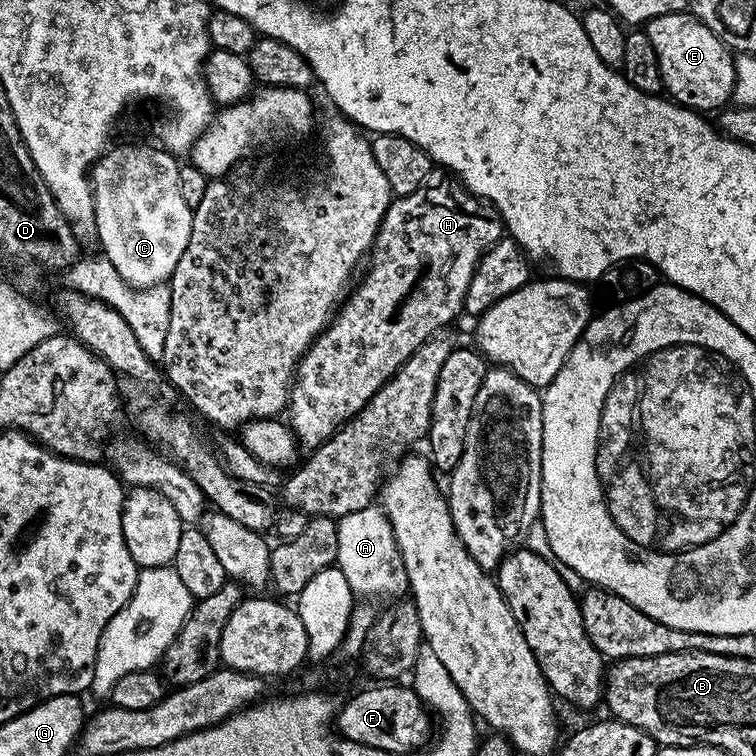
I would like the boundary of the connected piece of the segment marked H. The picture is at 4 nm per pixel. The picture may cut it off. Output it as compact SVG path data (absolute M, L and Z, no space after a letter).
M434 170L426 174L426 182L422 182L414 194L393 199L382 218L370 253L370 260L380 264L380 272L388 288L376 288L375 278L366 277L360 284L364 296L349 295L337 307L328 327L317 334L304 351L304 357L296 364L288 394L286 420L301 449L318 447L320 441L332 437L340 425L355 418L372 395L404 365L406 358L410 358L410 354L422 346L422 342L429 340L436 332L447 329L447 324L464 312L466 286L470 286L470 278L474 278L478 262L505 232L504 222L496 213L495 206L468 191L447 170Z

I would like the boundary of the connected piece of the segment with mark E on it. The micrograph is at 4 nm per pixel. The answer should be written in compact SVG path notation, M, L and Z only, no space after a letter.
M691 11L655 17L647 22L646 31L654 46L654 54L658 54L664 92L675 103L701 114L712 114L708 112L715 113L732 100L736 81L736 56L727 44L722 43L718 34L714 34L714 30L707 28Z

